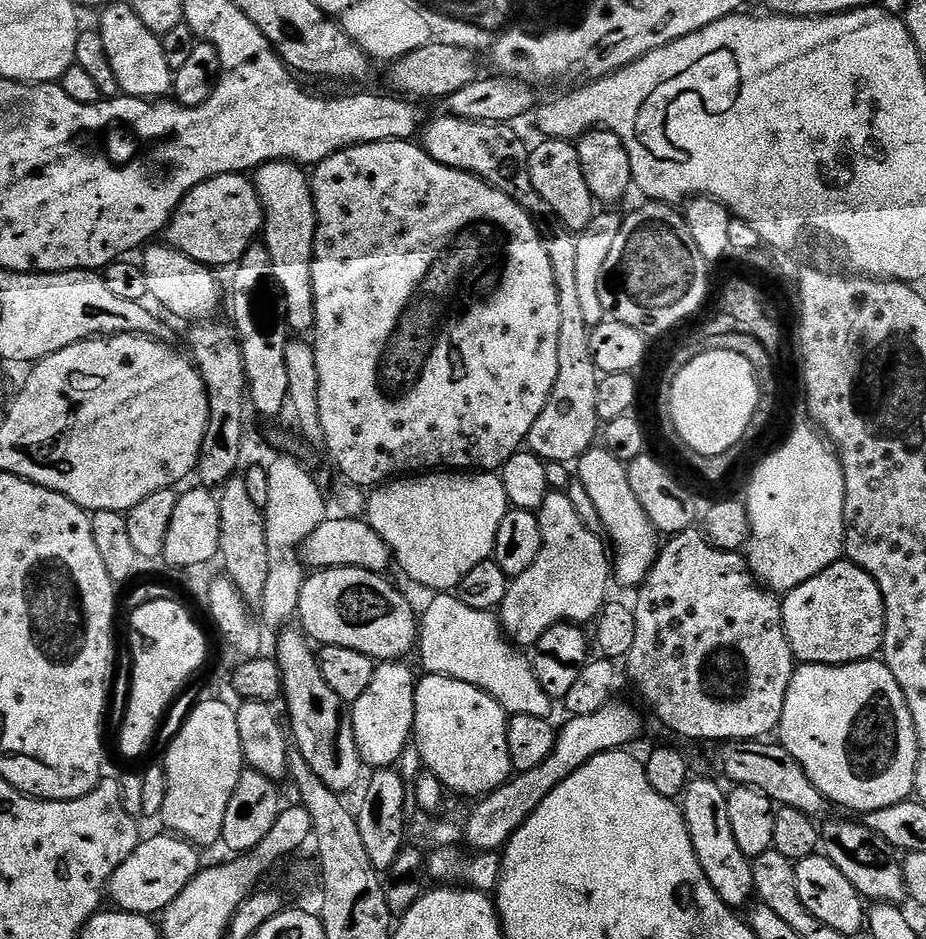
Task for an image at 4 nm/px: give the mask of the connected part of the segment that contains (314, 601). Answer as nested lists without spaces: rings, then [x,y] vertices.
[[[325,568],[305,579],[299,627],[317,645],[346,646],[377,662],[396,662],[418,644],[418,612],[383,575],[361,568]]]

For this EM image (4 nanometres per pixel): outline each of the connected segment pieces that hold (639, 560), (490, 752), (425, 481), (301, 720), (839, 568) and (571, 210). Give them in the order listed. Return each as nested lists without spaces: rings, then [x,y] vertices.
[[[594,446],[575,461],[574,476],[582,482],[582,486],[586,486],[586,494],[590,494],[594,507],[598,510],[598,518],[602,518],[603,535],[610,545],[610,572],[615,583],[617,580],[618,583],[635,589],[643,584],[654,566],[658,551],[658,533],[646,510],[642,510],[638,494],[634,494],[630,486],[626,465],[614,458],[614,454],[610,454],[604,447]]]
[[[421,675],[416,682],[414,694],[414,752],[420,755],[423,767],[440,780],[449,793],[457,792],[460,796],[483,798],[503,784],[507,784],[514,775],[510,762],[510,742],[508,741],[508,721],[510,713],[490,694],[470,686],[470,682],[458,682],[445,676]]]
[[[432,470],[427,474],[408,474],[403,478],[385,482],[375,490],[367,493],[368,507],[366,516],[369,521],[378,523],[378,531],[388,543],[395,563],[416,584],[424,588],[433,588],[436,594],[444,594],[455,590],[478,566],[478,562],[493,559],[498,538],[498,526],[502,526],[502,518],[510,510],[506,498],[506,486],[502,486],[496,472],[473,471],[469,474],[464,470]]]
[[[300,630],[288,631],[277,635],[281,636],[276,640],[274,659],[280,673],[282,700],[288,703],[287,723],[295,751],[296,748],[300,751],[297,752],[299,759],[310,762],[310,770],[314,770],[314,774],[318,774],[318,778],[322,778],[330,790],[347,794],[356,783],[361,783],[362,769],[360,751],[354,742],[351,715],[346,711],[344,700],[338,698],[330,686],[326,686],[326,678],[322,678],[322,670],[316,665],[317,653],[309,637]]]
[[[842,558],[822,574],[802,582],[793,592],[783,597],[784,633],[792,647],[792,655],[800,664],[853,664],[859,660],[871,660],[880,651],[884,637],[884,599],[870,574]]]
[[[547,138],[539,141],[541,144],[534,147],[528,154],[528,177],[534,190],[542,198],[545,209],[553,212],[555,219],[563,227],[573,234],[580,233],[594,215],[594,199],[590,187],[579,169],[579,158],[576,153],[576,145],[570,140],[549,140]]]

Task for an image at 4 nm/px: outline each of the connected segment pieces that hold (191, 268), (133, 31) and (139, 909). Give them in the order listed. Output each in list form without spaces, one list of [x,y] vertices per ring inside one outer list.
[[[156,242],[143,249],[142,267],[146,274],[146,286],[148,296],[156,299],[164,308],[169,308],[176,316],[191,322],[207,321],[214,312],[220,308],[220,284],[216,281],[217,273],[209,268],[207,264],[199,264],[191,260],[186,254],[179,252],[177,248],[169,248],[167,243]]]
[[[131,3],[112,4],[106,8],[99,13],[98,31],[106,50],[106,58],[110,60],[110,70],[114,70],[114,78],[118,78],[120,92],[125,96],[136,96],[140,100],[155,101],[167,97],[172,92],[174,70],[166,66],[160,37],[142,26],[142,18],[134,14]]]
[[[163,834],[141,839],[140,845],[132,851],[130,858],[118,866],[112,875],[110,885],[110,900],[117,909],[126,912],[137,912],[140,915],[155,917],[163,913],[165,908],[186,890],[202,867],[197,845],[189,844],[187,840]]]

